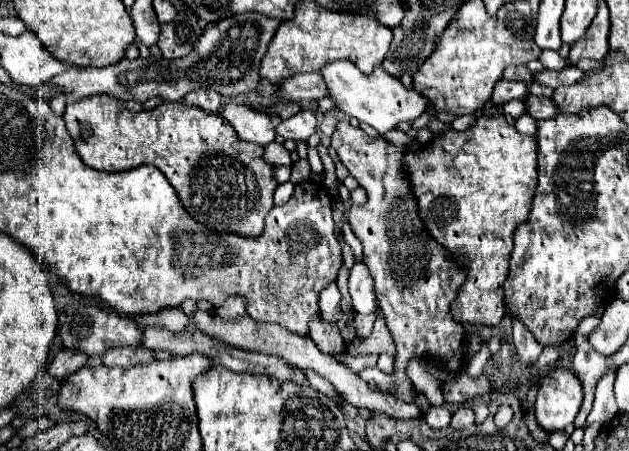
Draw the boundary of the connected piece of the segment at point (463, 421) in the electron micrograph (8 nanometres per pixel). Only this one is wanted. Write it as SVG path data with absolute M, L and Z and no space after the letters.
M460 407L460 409L454 411L452 421L450 421L450 427L454 427L454 429L464 429L464 427L468 427L468 425L472 425L472 423L474 423L474 413L472 413L472 409L470 409L470 407Z

